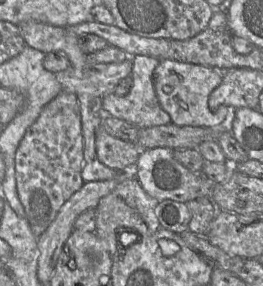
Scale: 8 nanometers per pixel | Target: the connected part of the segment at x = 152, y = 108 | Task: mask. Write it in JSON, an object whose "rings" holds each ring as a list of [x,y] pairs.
{"rings":[[[136,55],[132,57],[131,77],[133,84],[125,96],[117,96],[111,93],[102,98],[102,112],[107,116],[116,117],[132,123],[139,128],[166,125],[171,123],[171,118],[159,104],[155,88],[153,73],[160,60],[151,56]]]}

